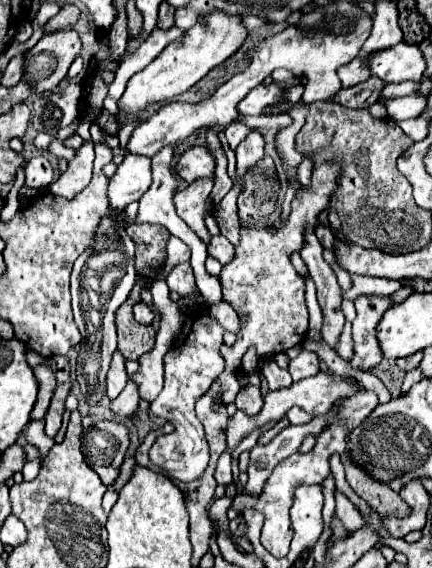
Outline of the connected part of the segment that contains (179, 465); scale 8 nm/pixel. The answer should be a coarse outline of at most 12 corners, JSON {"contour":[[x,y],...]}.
{"contour":[[199,303],[165,355],[151,413],[175,431],[149,451],[195,481],[209,445],[195,403],[223,373],[227,331]]}

